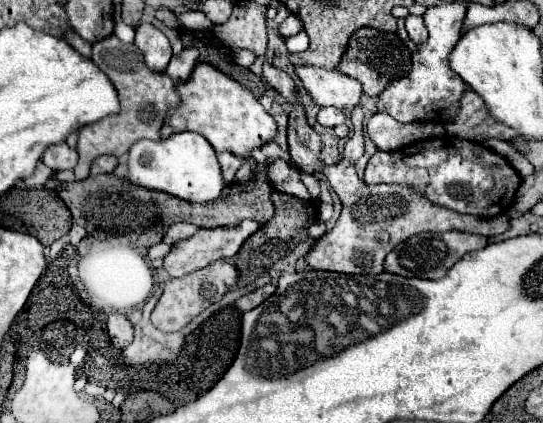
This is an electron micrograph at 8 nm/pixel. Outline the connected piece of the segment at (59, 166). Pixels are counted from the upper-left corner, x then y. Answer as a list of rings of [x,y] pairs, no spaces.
[[[56,143],[54,147],[46,147],[42,155],[42,163],[48,165],[52,171],[74,169],[78,163],[76,149],[70,149],[66,143]]]

